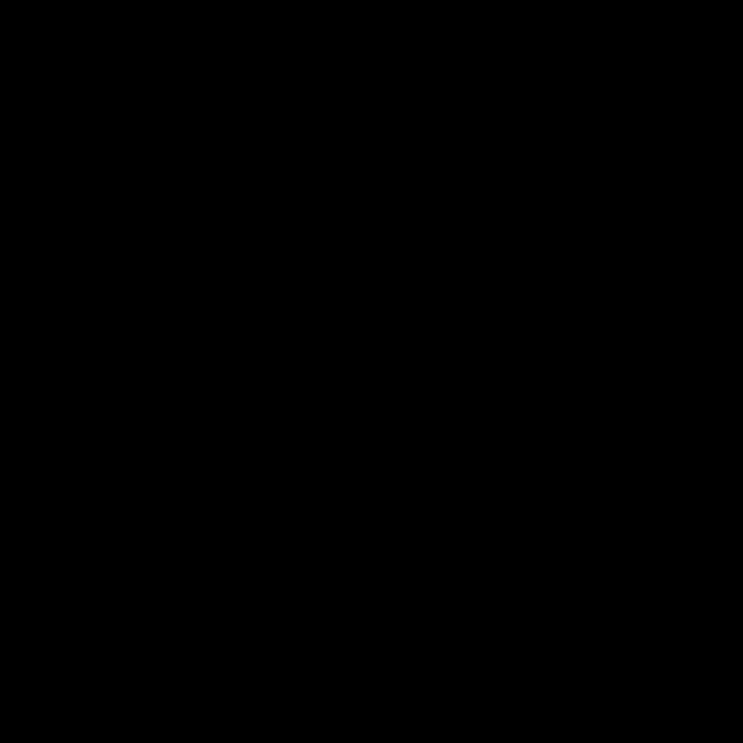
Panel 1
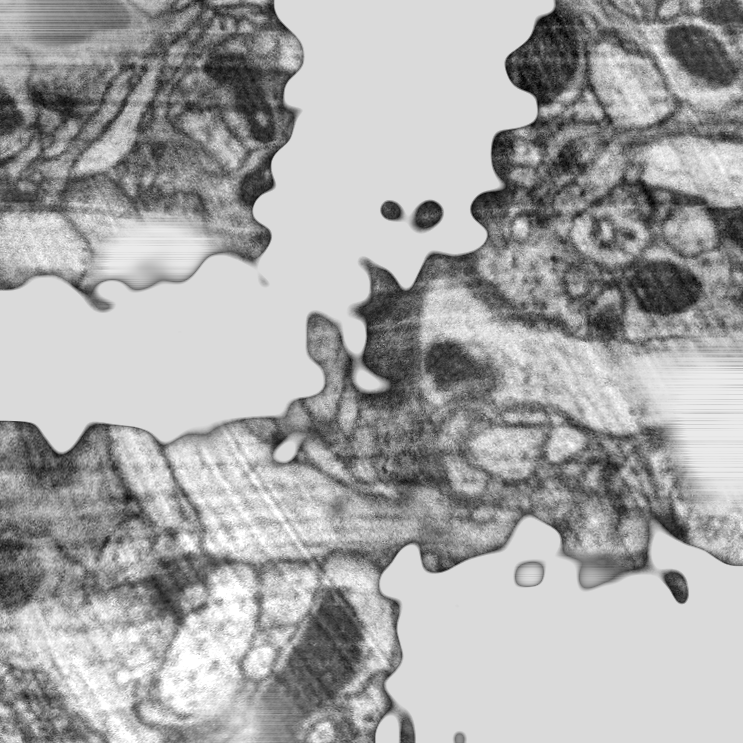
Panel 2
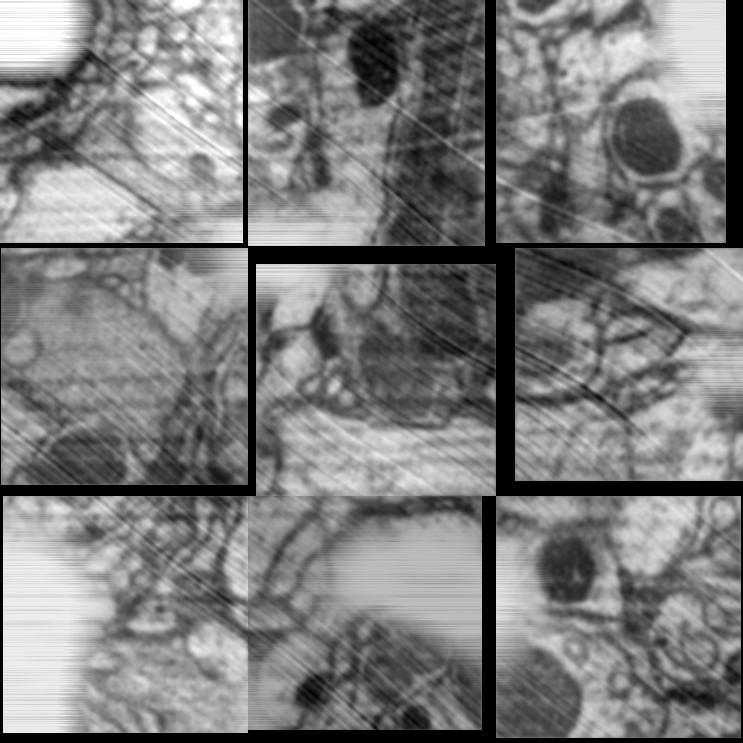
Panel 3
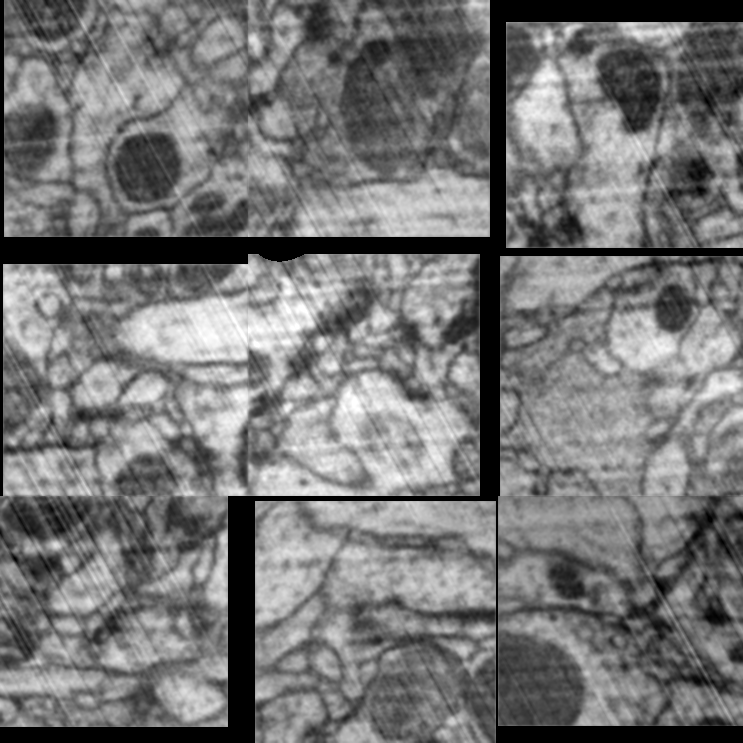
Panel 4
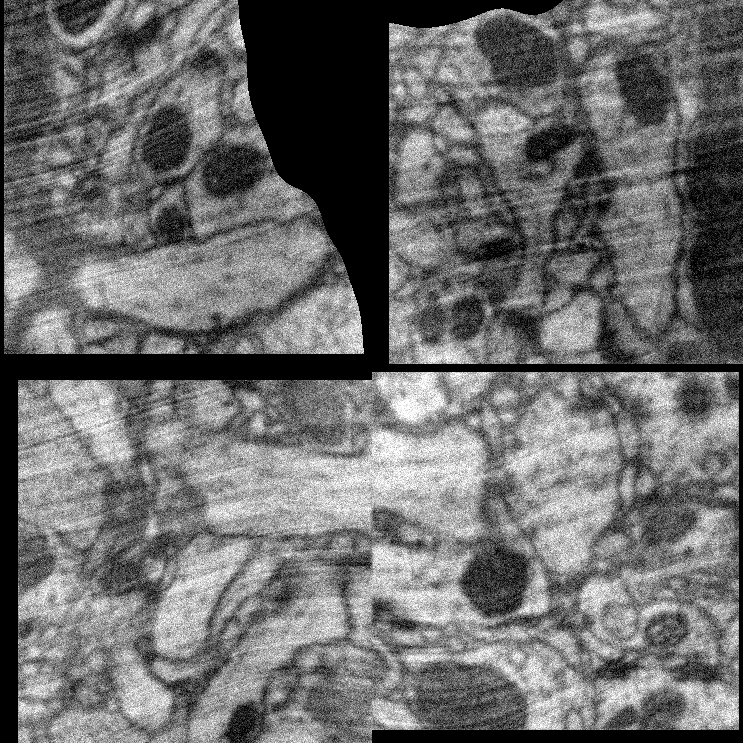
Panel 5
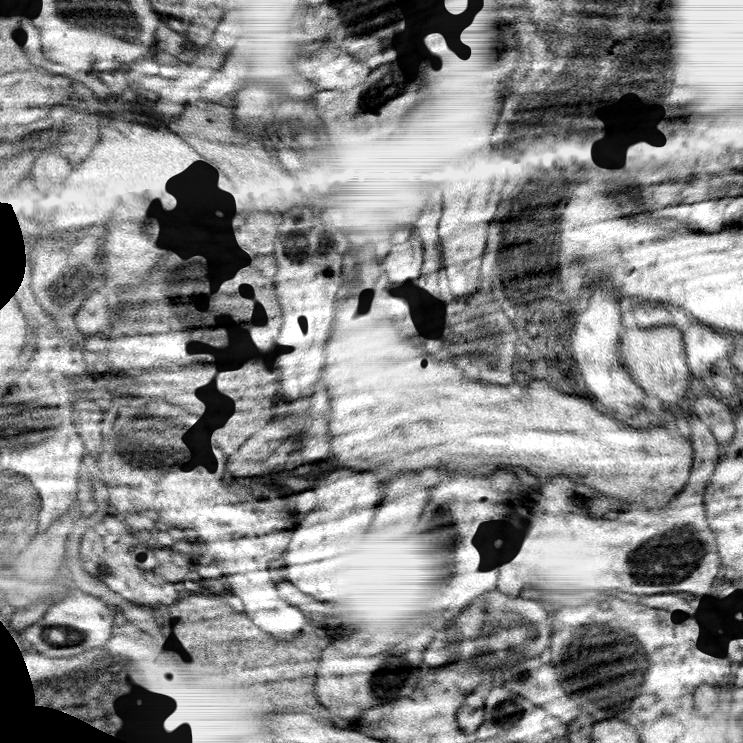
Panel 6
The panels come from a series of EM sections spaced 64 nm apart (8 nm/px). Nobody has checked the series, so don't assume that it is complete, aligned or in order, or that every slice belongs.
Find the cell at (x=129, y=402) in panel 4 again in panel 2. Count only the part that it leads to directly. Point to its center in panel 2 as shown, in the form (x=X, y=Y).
(x=563, y=441)

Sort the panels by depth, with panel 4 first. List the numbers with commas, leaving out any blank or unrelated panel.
4, 3, 5, 6, 2

